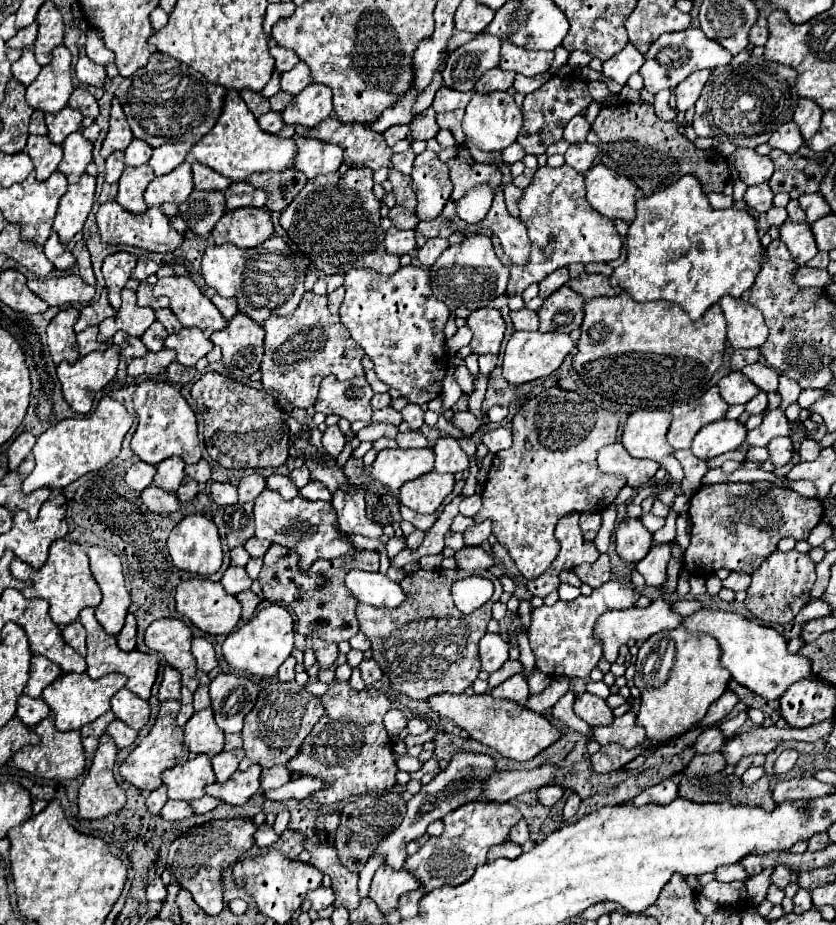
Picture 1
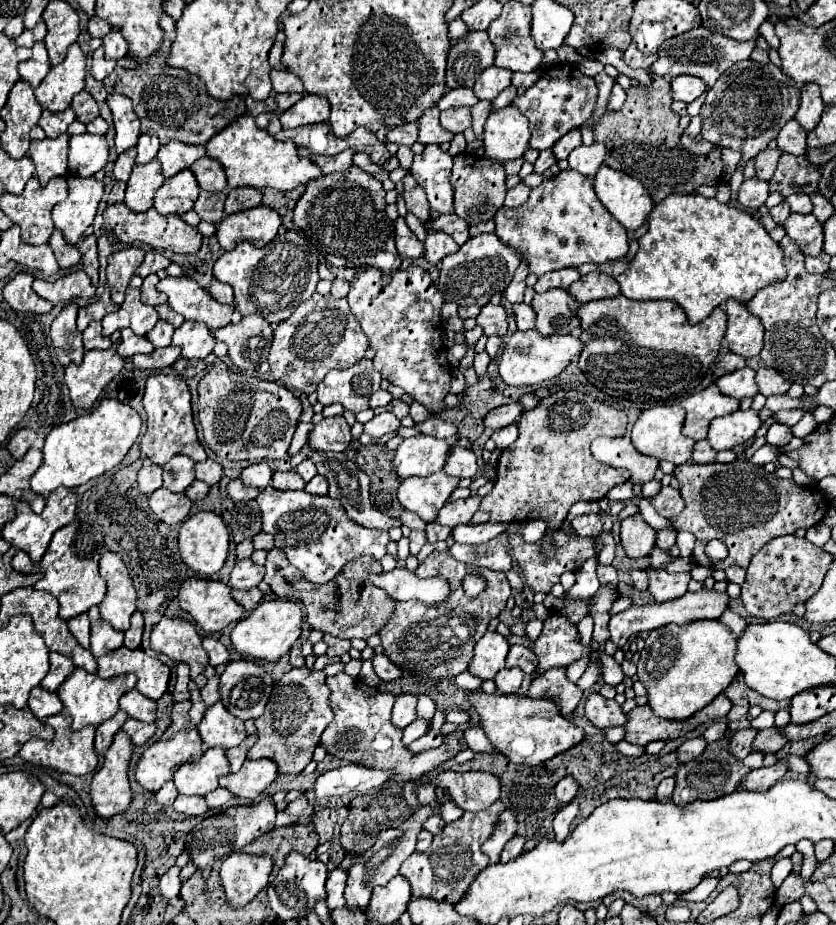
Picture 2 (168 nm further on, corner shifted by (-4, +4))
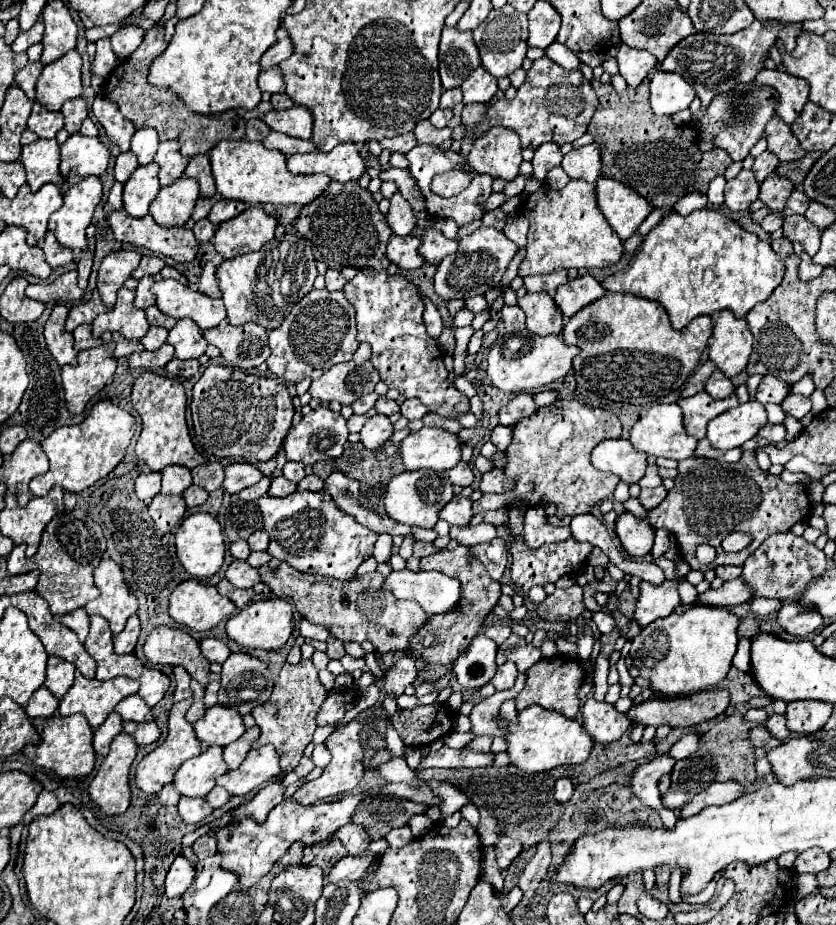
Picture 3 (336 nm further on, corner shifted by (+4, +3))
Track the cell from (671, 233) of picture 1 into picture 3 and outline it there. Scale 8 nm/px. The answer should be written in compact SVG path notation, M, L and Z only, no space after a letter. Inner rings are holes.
M700 209L692 211L686 217L676 211L666 213L662 221L644 237L628 267L606 277L602 285L612 293L632 293L644 299L660 301L660 305L670 315L672 327L682 329L694 317L712 315L722 309L730 309L736 317L744 317L756 303L768 299L768 295L782 283L782 277L782 259L772 251L768 241L762 241L758 235L742 229L734 219L726 217L720 211Z

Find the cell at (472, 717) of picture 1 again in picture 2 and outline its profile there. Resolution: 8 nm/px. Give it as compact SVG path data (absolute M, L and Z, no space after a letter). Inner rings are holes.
M482 690L470 692L468 696L482 718L482 728L490 742L500 750L500 754L508 756L514 764L542 764L562 754L564 750L578 746L584 740L584 730L580 730L568 718L564 718L560 714L560 708L552 700L532 700L504 694L490 696Z

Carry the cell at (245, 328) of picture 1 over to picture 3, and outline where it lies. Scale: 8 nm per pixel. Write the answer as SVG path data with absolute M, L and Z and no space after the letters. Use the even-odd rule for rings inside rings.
M230 323L202 331L204 339L216 345L226 365L236 369L252 369L264 363L270 355L268 333L256 323L244 323L234 327Z

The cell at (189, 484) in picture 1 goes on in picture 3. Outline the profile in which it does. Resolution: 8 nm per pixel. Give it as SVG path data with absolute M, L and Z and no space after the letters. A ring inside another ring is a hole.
M190 485L182 493L182 497L184 497L184 501L186 501L188 507L196 507L196 505L202 505L208 499L208 493L202 487L198 487L198 485Z

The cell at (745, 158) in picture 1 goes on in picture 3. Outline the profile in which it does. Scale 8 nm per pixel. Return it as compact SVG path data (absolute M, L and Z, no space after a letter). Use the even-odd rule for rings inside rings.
M764 151L762 155L758 155L756 159L754 159L754 165L752 165L752 171L754 171L754 177L758 179L758 181L764 181L776 167L778 167L778 157L776 155L772 155L770 151Z

